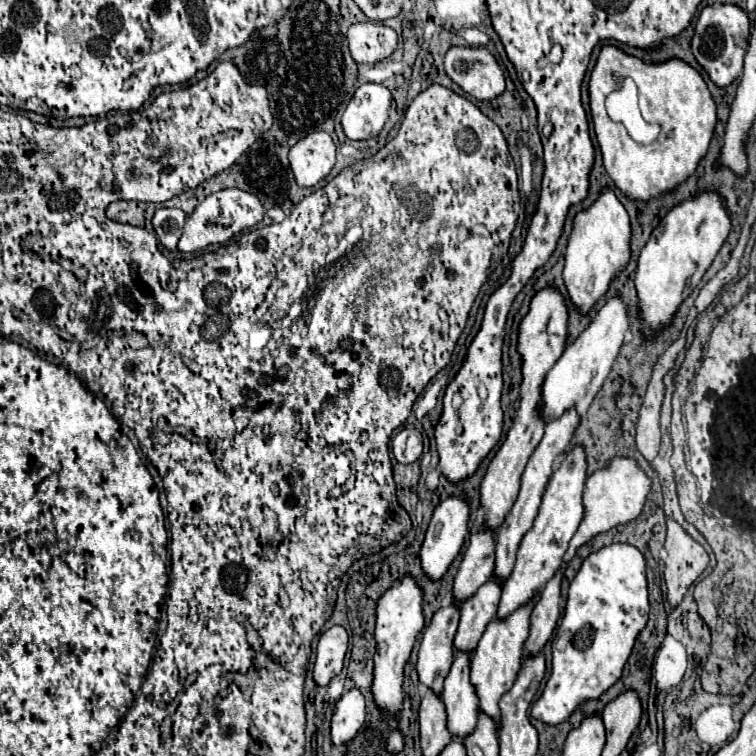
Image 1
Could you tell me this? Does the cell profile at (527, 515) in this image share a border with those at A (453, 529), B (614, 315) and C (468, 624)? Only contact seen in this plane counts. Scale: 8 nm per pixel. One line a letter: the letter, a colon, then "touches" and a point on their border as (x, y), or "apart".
A: apart
B: touches (563, 413)
C: touches (497, 577)

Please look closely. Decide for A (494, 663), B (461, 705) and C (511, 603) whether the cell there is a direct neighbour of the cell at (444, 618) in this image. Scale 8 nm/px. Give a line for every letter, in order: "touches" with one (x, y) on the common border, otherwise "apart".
A: apart
B: touches (448, 672)
C: apart

